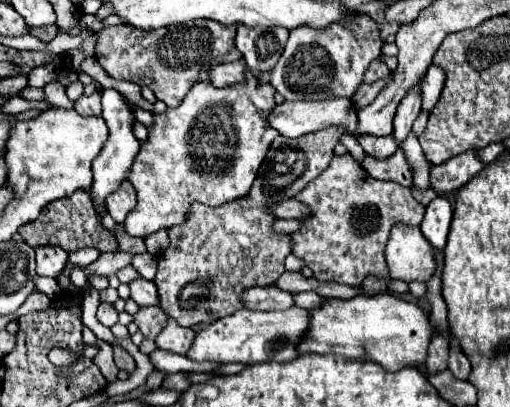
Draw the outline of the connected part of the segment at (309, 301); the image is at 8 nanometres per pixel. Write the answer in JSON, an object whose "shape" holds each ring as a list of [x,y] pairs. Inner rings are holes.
{"shape":[[[297,292],[297,294],[293,294],[293,300],[295,300],[295,306],[311,310],[311,308],[319,306],[321,296],[317,292]]]}

